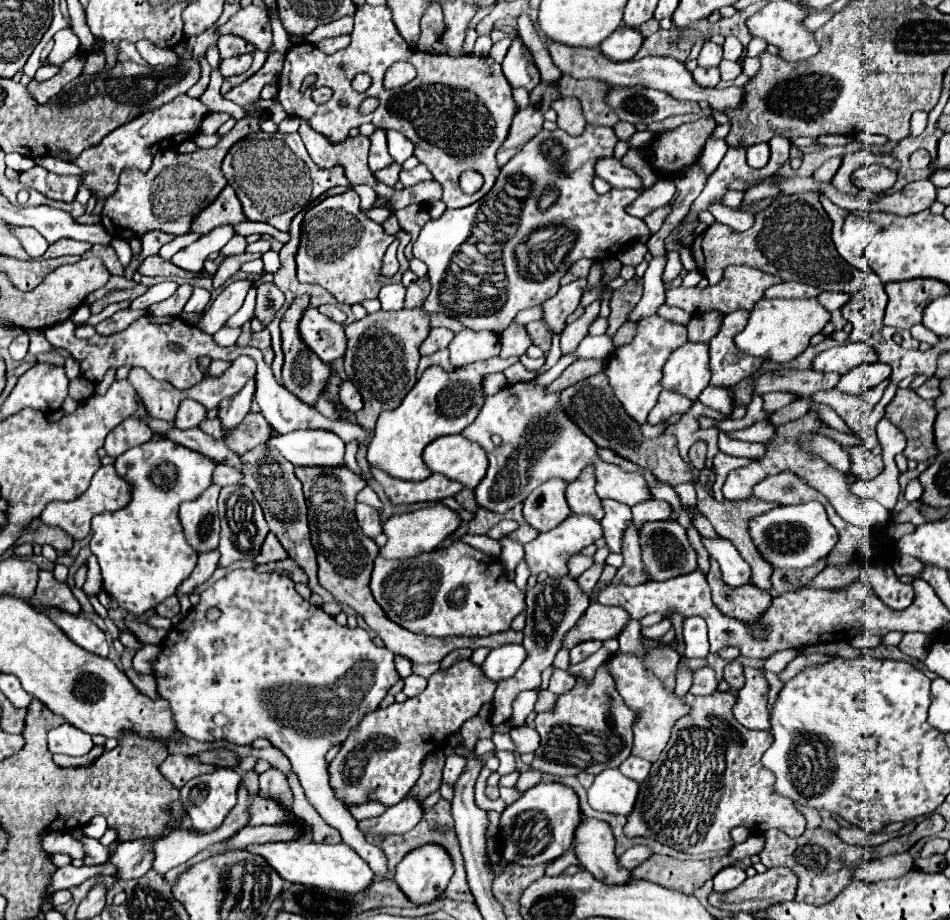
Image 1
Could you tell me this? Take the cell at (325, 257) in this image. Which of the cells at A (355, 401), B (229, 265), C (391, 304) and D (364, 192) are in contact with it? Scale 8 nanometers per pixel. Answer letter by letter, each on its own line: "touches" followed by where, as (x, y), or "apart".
A: apart
B: apart
C: touches (383, 285)
D: touches (358, 198)

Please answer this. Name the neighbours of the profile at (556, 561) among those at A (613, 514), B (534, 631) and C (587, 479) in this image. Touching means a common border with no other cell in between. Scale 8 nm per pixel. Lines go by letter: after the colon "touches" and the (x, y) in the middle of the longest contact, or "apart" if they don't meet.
A: touches (602, 528)
B: touches (558, 576)
C: touches (588, 515)

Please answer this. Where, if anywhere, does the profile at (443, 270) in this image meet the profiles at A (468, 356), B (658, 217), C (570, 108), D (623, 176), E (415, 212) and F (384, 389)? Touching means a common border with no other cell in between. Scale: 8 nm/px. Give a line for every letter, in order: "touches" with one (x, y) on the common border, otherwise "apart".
A: touches (480, 329)
B: touches (647, 226)
C: touches (572, 134)
D: touches (597, 160)
E: touches (417, 236)
F: touches (425, 310)

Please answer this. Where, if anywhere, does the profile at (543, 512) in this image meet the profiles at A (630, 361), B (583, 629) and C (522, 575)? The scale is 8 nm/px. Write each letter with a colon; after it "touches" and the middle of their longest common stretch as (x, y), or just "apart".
A: apart
B: apart
C: apart

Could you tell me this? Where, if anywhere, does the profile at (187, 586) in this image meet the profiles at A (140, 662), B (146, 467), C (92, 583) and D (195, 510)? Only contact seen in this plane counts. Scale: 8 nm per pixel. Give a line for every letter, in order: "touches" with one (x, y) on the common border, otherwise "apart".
A: apart
B: touches (188, 574)
C: apart
D: touches (206, 551)

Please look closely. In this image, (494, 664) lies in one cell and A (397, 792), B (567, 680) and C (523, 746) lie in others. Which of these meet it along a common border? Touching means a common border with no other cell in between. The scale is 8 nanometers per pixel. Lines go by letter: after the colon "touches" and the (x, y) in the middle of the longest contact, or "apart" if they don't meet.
A: touches (486, 676)
B: apart
C: apart

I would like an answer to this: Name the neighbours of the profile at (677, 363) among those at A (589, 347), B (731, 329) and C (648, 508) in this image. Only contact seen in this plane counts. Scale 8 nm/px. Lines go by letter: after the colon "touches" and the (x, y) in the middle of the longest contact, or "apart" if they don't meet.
A: apart
B: touches (708, 363)
C: apart

